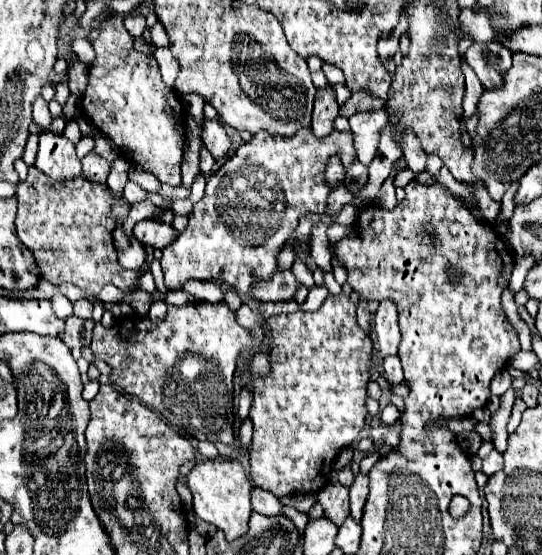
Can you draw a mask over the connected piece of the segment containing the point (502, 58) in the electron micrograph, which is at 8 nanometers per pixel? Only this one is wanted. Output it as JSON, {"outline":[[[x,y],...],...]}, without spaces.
{"outline":[[[473,43],[465,53],[467,63],[477,73],[485,89],[501,87],[503,73],[511,67],[511,51],[499,43]]]}

